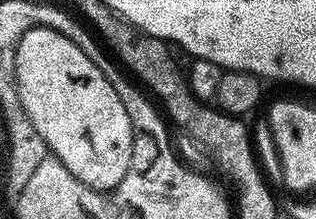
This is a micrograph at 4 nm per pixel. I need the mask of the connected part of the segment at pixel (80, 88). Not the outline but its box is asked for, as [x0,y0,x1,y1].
[16,26,133,192]

